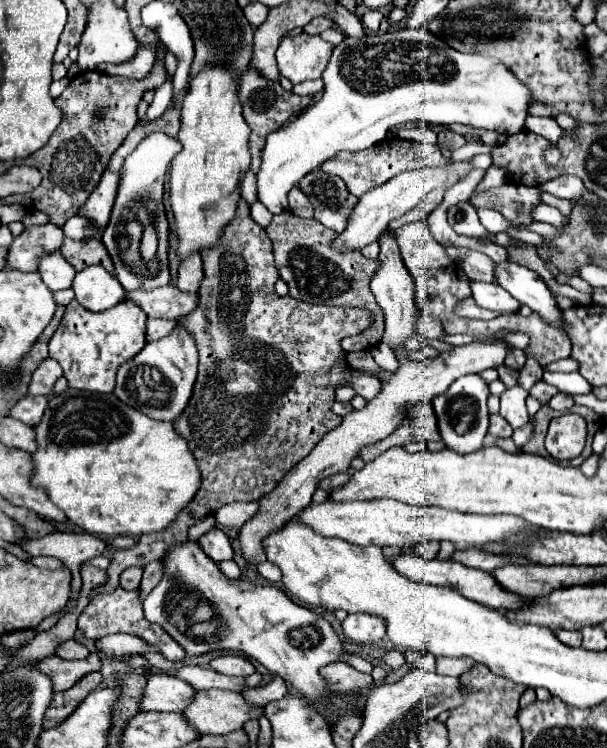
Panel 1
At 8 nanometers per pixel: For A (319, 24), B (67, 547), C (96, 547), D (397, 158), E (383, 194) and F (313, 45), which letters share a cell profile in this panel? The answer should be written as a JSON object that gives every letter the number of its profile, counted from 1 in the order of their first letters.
{"A":1,"B":2,"C":2,"D":3,"E":4,"F":5}

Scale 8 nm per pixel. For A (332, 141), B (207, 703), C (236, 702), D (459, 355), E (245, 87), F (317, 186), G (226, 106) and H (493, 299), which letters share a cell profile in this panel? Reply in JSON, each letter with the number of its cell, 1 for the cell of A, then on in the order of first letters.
{"A":1,"B":2,"C":2,"D":3,"E":4,"F":5,"G":6,"H":7}

